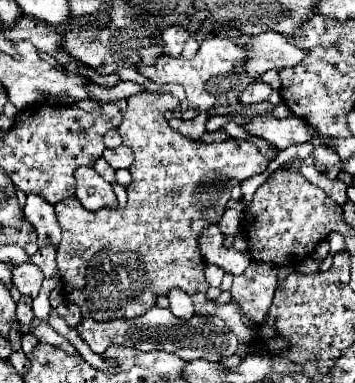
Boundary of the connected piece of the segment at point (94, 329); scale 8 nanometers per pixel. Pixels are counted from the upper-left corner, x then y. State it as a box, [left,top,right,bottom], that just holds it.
[78,308,238,362]

